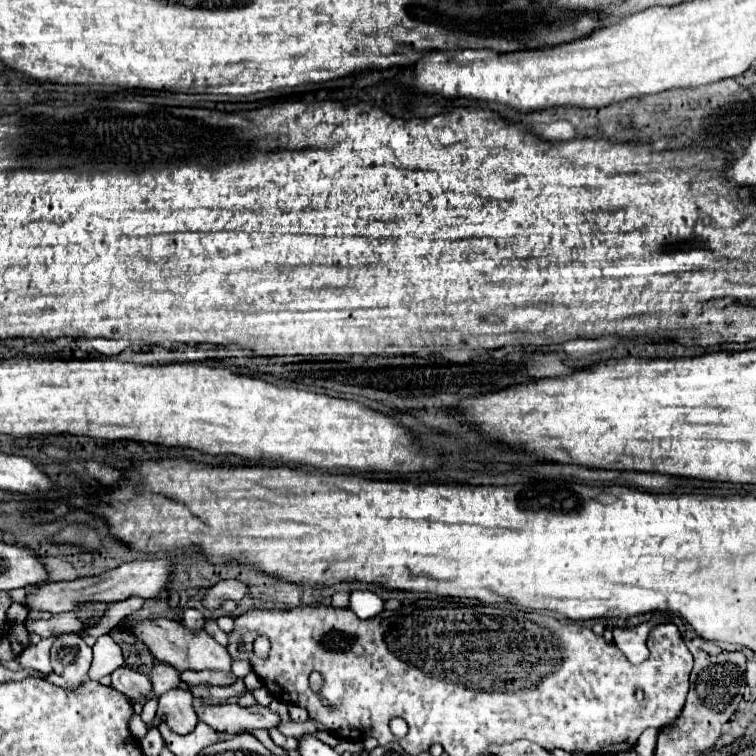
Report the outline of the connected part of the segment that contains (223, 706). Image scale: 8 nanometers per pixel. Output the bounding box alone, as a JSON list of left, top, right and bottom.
[194,699,280,735]

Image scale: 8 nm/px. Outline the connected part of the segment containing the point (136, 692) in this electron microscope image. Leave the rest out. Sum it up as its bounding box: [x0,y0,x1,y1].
[112,667,152,703]

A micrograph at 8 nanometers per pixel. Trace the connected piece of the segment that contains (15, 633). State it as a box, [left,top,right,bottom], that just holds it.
[8,623,30,656]

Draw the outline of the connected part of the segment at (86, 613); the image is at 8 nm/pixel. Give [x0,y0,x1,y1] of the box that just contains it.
[76,603,106,621]

